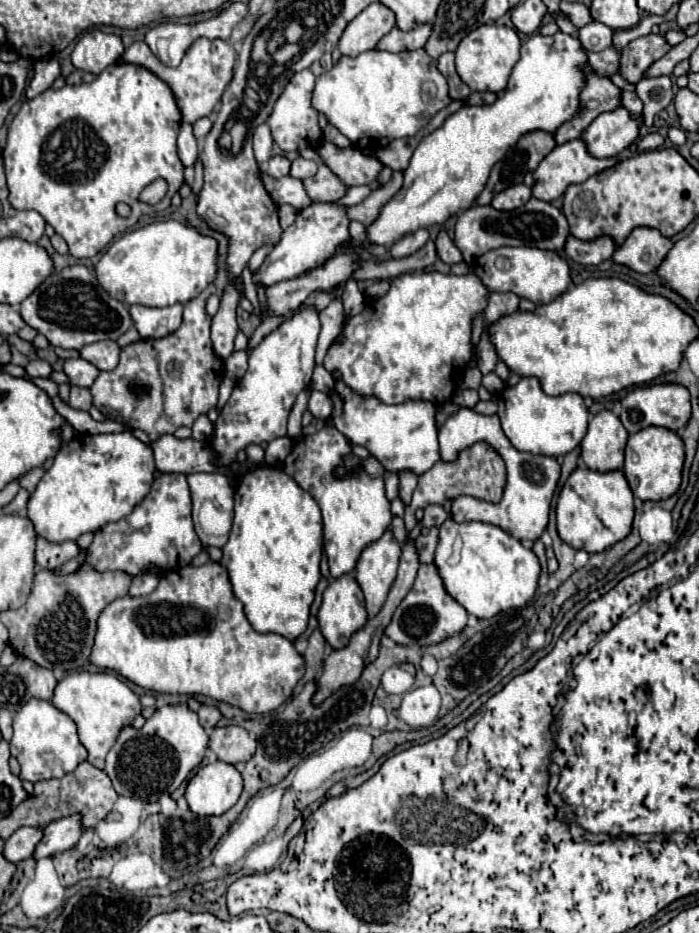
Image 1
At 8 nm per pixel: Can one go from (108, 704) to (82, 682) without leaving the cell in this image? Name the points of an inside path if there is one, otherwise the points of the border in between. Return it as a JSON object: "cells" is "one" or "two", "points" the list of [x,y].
{"cells":"one","points":[[93,703]]}

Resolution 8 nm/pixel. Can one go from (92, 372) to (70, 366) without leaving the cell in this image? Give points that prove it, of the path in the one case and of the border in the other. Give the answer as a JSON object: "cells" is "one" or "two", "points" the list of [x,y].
{"cells":"one","points":[[81,366]]}

